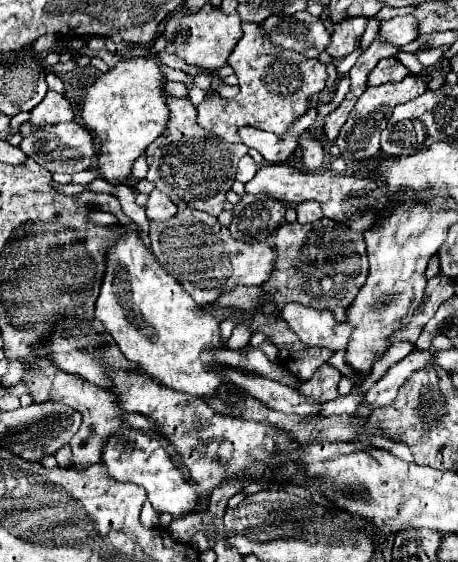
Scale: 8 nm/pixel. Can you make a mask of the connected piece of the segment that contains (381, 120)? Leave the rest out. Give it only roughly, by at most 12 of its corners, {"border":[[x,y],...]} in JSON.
{"border":[[408,75],[368,87],[336,137],[346,161],[380,153],[394,107],[426,87]]}

